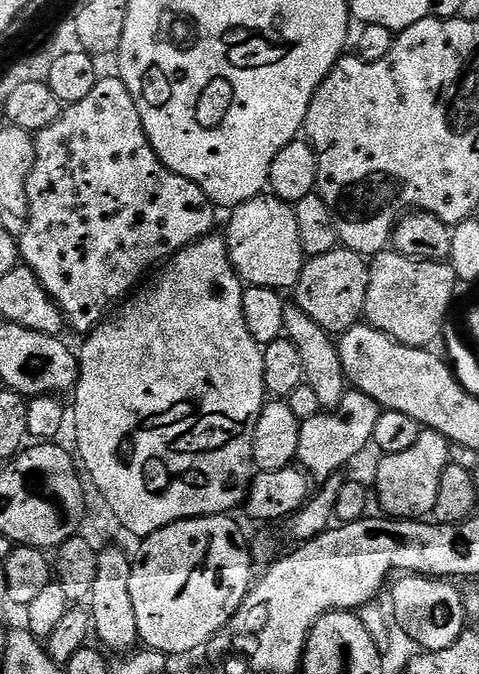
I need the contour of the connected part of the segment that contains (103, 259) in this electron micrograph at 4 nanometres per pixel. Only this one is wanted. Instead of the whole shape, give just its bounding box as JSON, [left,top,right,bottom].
[18,75,217,334]

